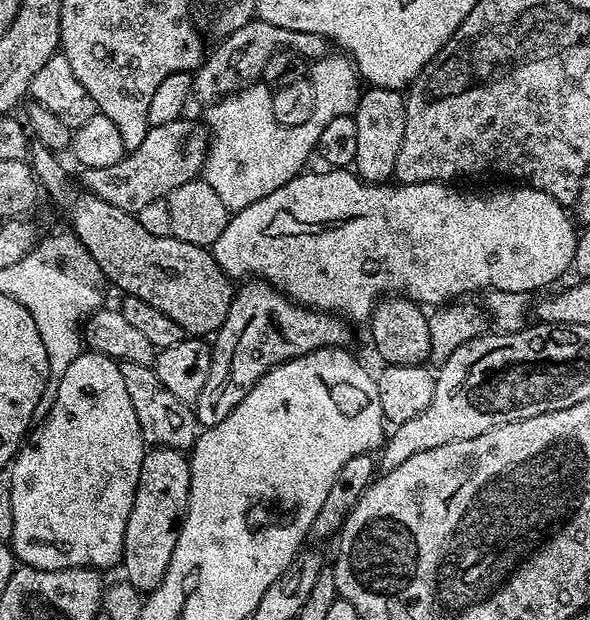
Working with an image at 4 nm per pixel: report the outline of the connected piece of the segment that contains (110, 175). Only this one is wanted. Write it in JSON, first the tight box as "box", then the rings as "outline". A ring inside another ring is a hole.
{"box":[83,116,210,215],"outline":[[[185,116],[170,120],[170,124],[149,126],[146,140],[138,148],[125,153],[124,158],[116,164],[104,168],[88,168],[83,171],[83,189],[89,194],[98,196],[114,208],[122,208],[128,214],[137,215],[139,210],[159,198],[167,199],[178,184],[197,181],[204,168],[204,157],[208,154],[210,135],[203,121],[191,122]]]}

